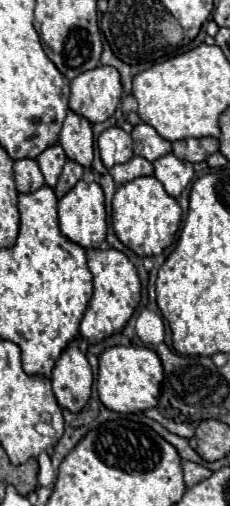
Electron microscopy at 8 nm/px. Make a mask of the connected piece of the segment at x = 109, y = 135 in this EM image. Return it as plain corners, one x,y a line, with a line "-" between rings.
111,127
107,131
103,131
97,139
99,145
99,153
101,153
101,161
107,169
111,169
113,165
125,163
133,157
133,141
131,135
125,133
119,127

